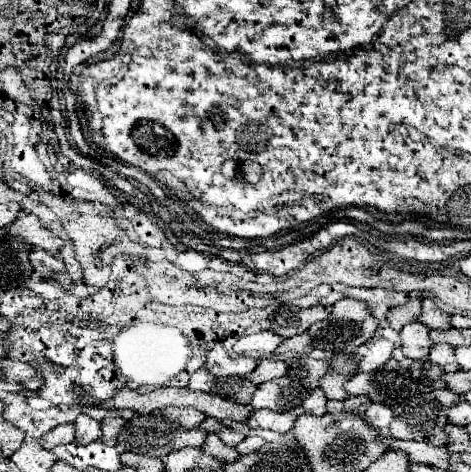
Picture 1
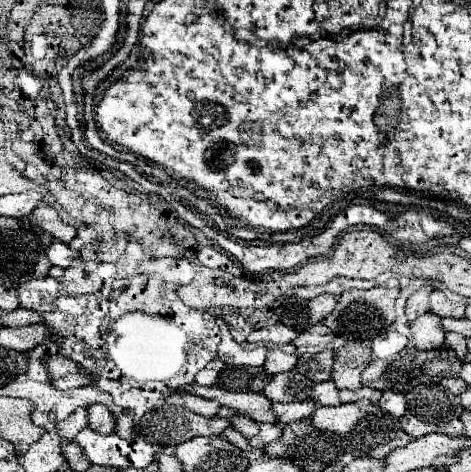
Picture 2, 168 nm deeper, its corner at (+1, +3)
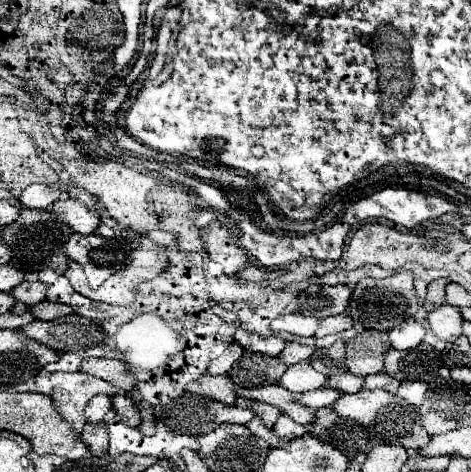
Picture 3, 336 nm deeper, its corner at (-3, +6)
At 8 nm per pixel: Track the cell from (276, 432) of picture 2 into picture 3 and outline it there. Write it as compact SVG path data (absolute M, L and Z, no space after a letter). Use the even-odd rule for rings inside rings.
M282 414L276 424L272 426L274 434L282 440L292 440L292 438L298 438L298 436L304 436L308 432L308 426L302 426L302 424L296 424L292 422L290 418L286 418L286 414Z

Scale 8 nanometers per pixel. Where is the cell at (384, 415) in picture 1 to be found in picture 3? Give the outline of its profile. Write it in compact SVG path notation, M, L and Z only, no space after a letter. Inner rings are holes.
M402 382L396 396L410 402L412 406L420 406L424 400L424 392L426 392L426 382Z

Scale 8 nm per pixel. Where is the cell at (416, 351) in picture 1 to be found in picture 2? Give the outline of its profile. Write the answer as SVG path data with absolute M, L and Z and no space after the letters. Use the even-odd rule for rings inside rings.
M426 313L412 321L412 343L416 349L426 351L426 349L440 349L446 331L440 325L440 317L434 313Z

